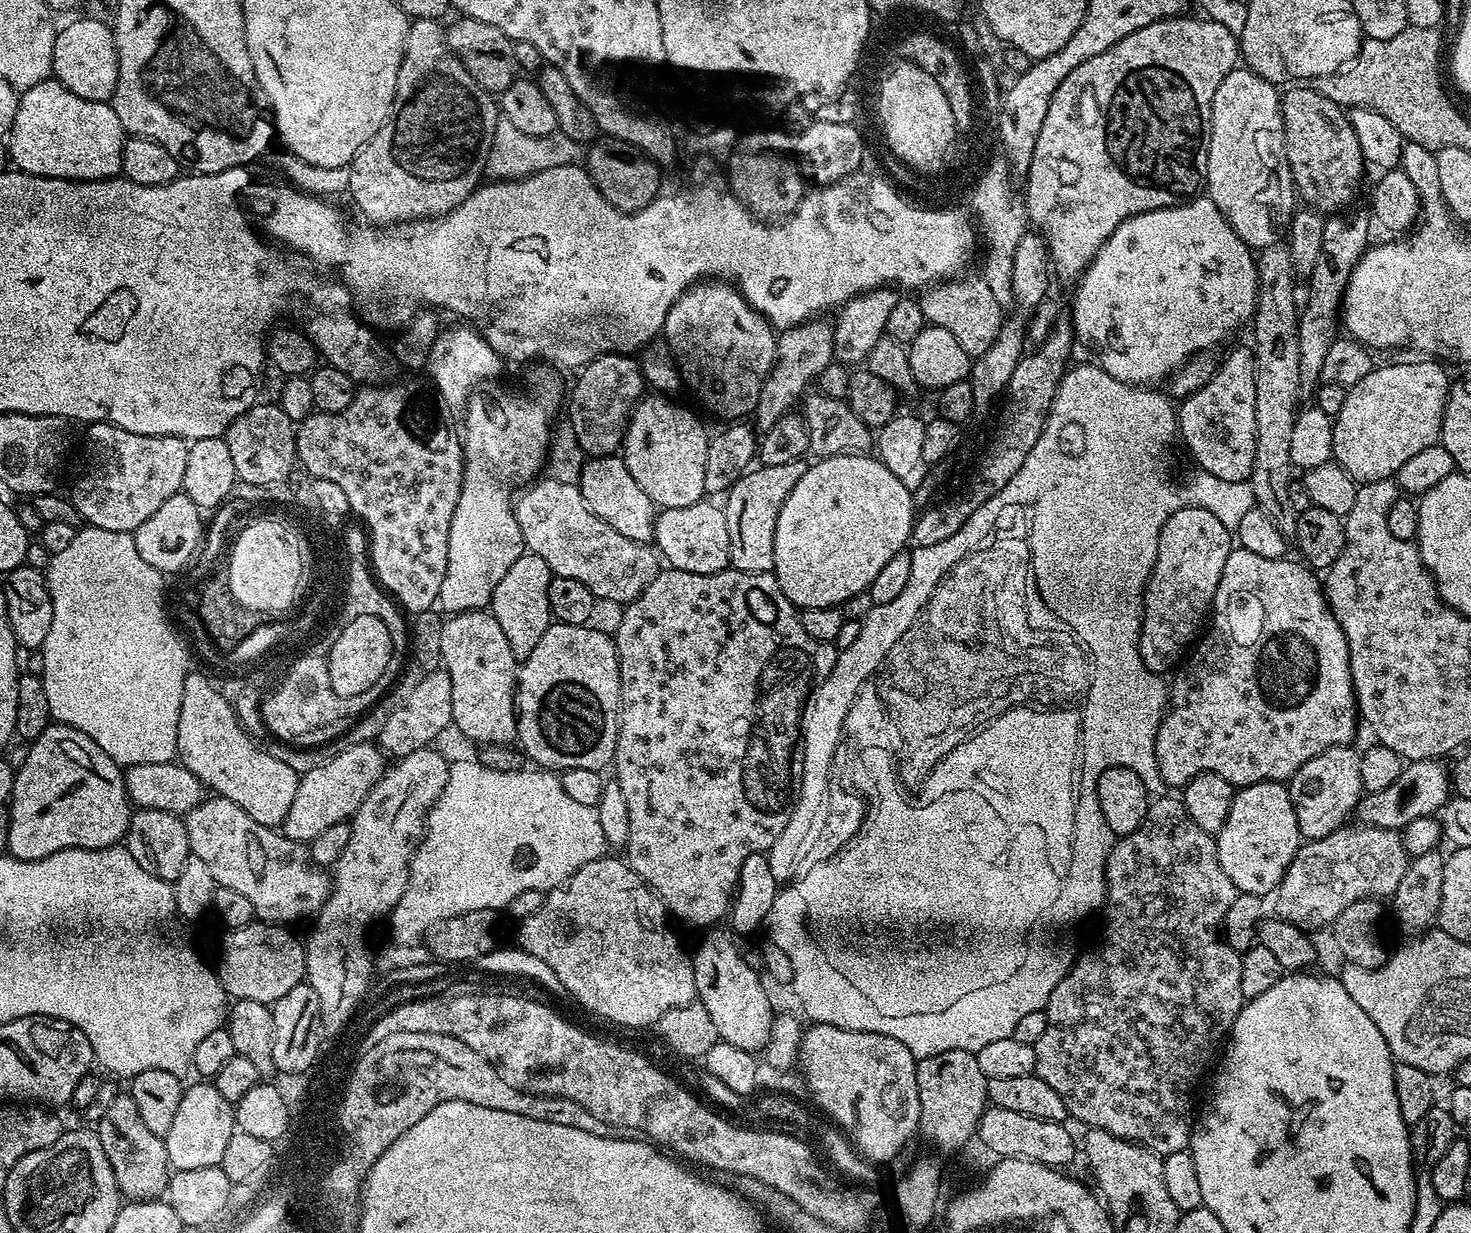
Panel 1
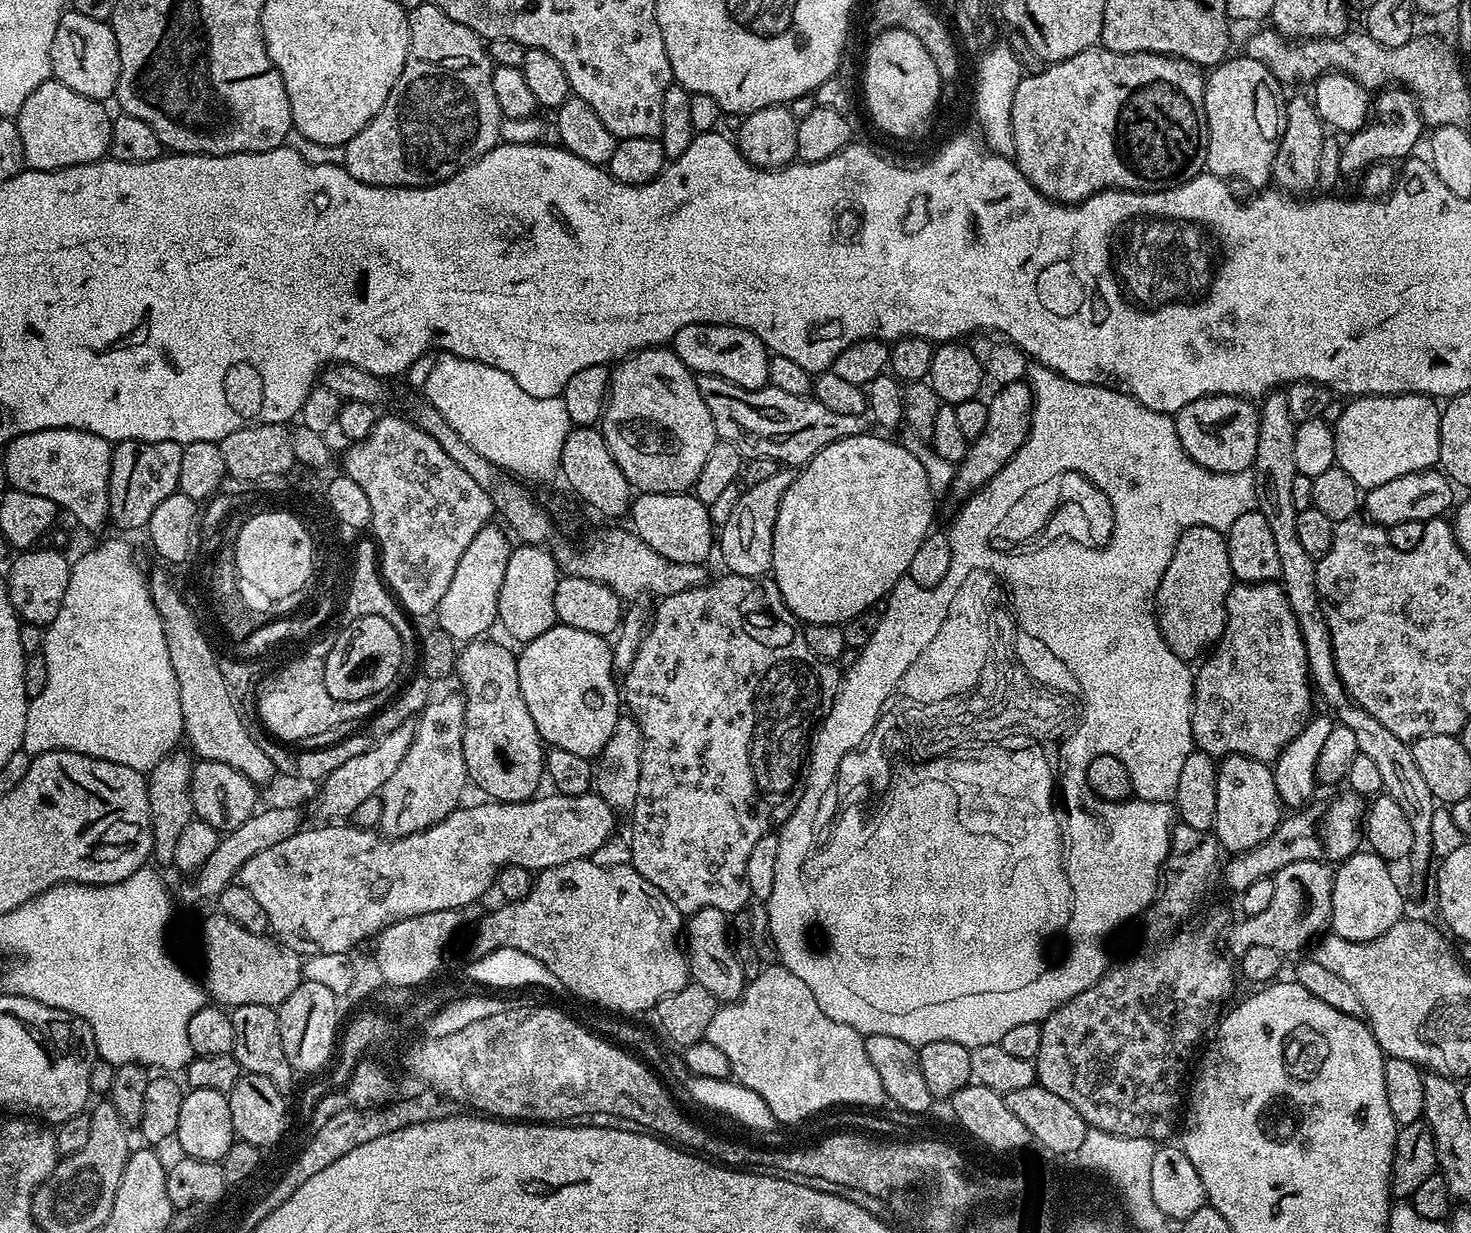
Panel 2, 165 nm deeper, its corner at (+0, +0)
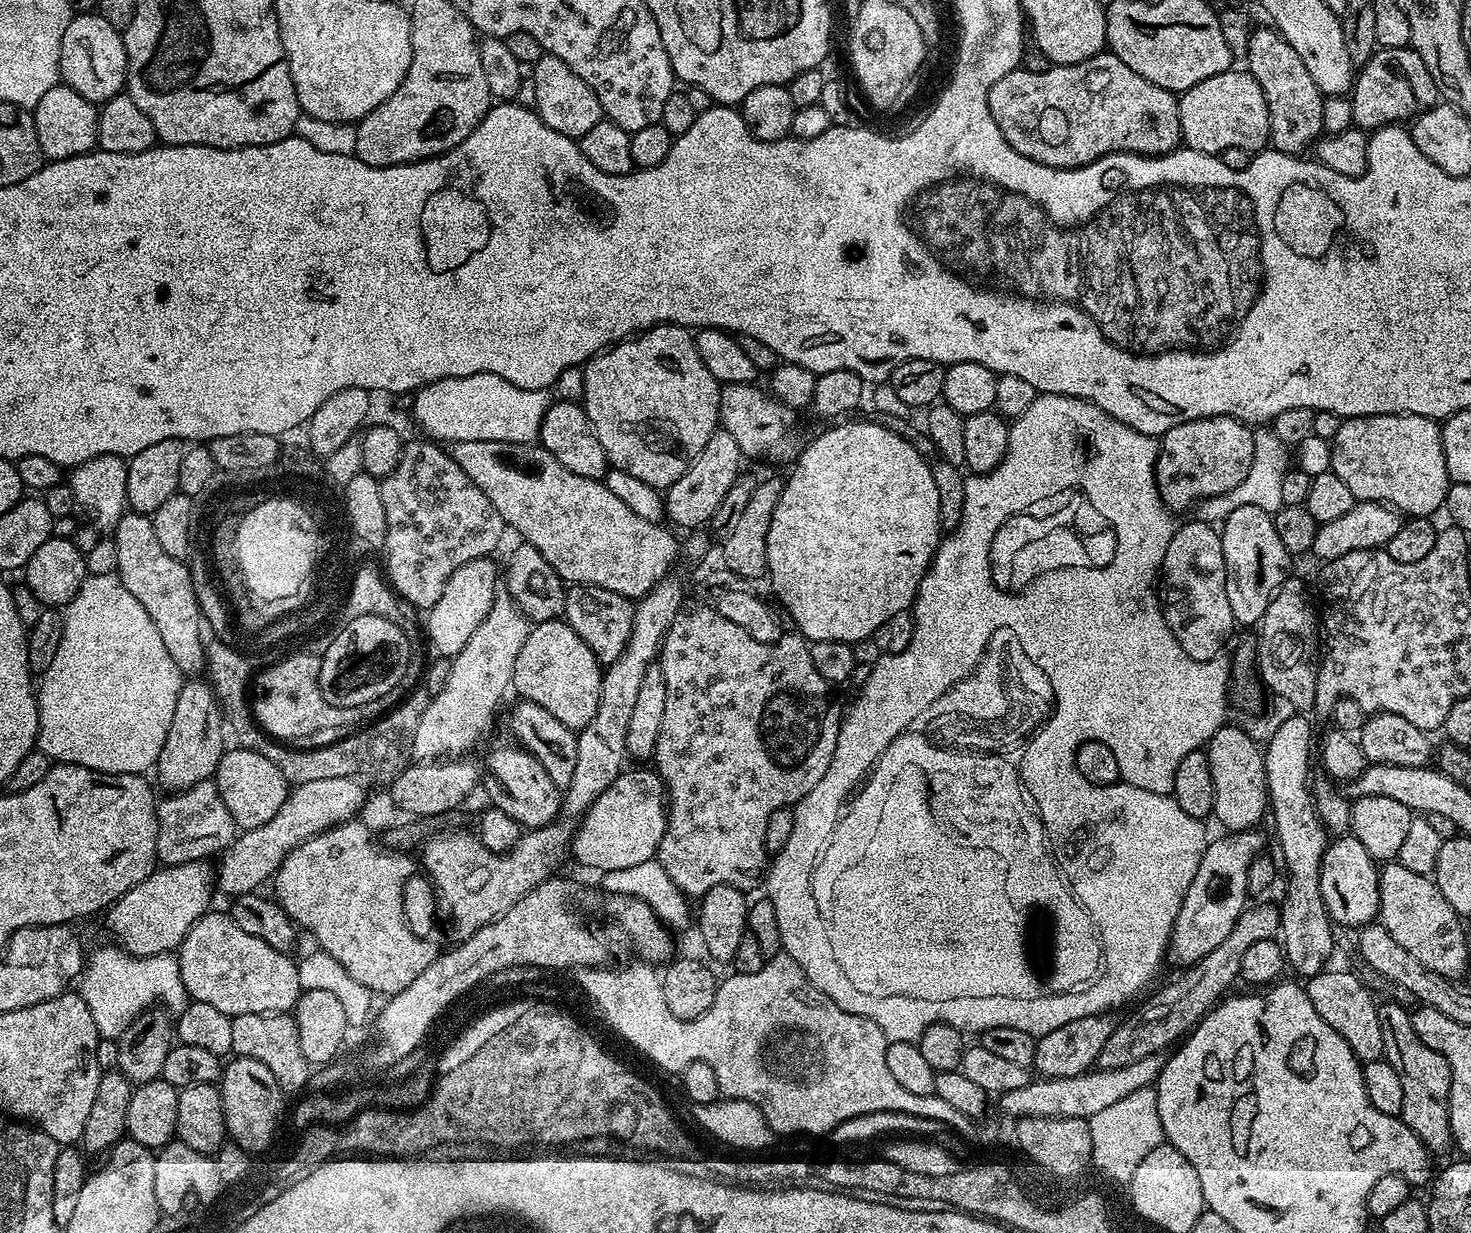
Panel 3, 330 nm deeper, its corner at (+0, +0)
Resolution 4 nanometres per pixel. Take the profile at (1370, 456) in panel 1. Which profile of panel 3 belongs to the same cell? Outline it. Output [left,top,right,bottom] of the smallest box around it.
[1331,414,1450,518]

